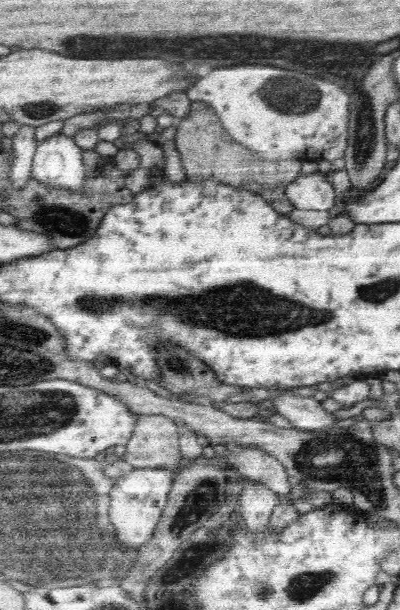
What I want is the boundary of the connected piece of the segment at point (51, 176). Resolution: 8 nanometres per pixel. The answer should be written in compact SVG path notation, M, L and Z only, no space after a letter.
M55 134L39 142L32 162L32 177L37 182L65 190L85 186L82 148L68 136Z

